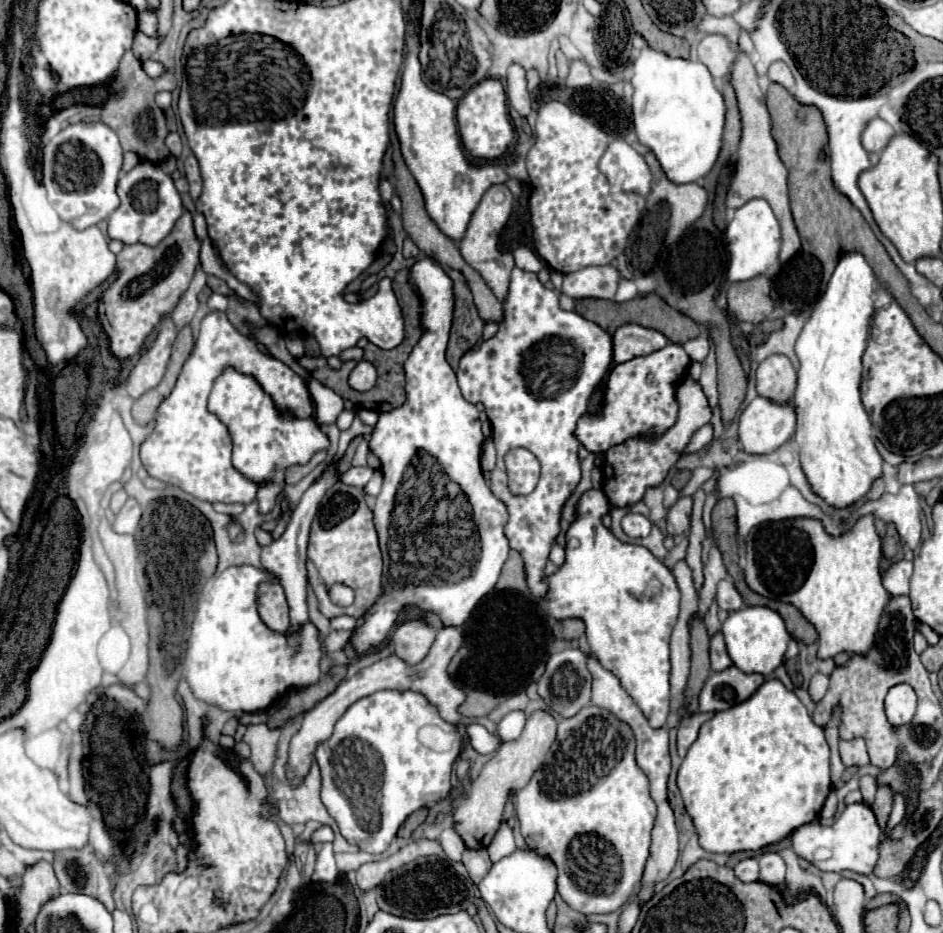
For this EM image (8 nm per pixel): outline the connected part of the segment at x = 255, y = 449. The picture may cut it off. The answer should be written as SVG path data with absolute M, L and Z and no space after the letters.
M225 369L215 381L215 387L209 395L209 411L215 413L231 433L235 469L253 481L269 481L257 493L261 513L267 513L275 507L277 495L285 485L283 473L289 465L305 465L317 451L329 447L329 439L313 419L279 415L271 397L259 387L259 383L249 375L237 373L235 369Z

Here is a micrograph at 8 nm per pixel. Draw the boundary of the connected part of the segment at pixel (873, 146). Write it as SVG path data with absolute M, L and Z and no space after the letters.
M871 119L863 129L863 139L861 139L863 149L881 153L881 149L887 145L887 141L893 135L895 135L895 129L889 123L885 123L883 119Z

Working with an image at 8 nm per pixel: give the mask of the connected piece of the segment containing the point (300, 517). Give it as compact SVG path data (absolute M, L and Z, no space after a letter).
M329 465L323 473L323 477L313 483L305 495L301 497L301 501L297 503L295 511L293 511L293 517L285 529L285 533L275 539L273 543L269 543L267 547L263 547L261 551L261 563L263 567L273 573L279 581L279 585L285 589L285 595L287 595L287 603L289 603L289 609L291 609L291 625L289 625L289 633L301 633L303 627L309 623L309 613L307 613L307 569L305 569L305 559L307 559L307 541L309 541L309 527L311 527L311 521L317 513L317 505L319 501L323 499L325 491L337 481L337 475L335 475L335 467Z

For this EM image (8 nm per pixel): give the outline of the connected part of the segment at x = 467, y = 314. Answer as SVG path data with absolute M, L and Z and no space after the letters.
M449 267L445 271L455 283L455 321L447 347L447 361L457 371L461 355L481 341L483 319L479 319L479 313L475 311L471 289L467 287L467 279L463 279L463 273Z

